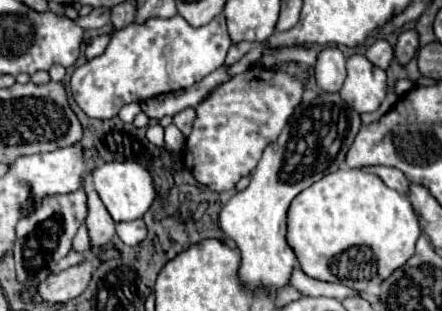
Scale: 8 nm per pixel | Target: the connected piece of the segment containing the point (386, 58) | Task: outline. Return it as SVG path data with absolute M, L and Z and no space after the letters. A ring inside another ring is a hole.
M375 40L369 48L367 48L367 52L365 52L365 56L373 62L373 64L377 64L379 68L389 68L389 64L391 64L391 60L393 60L393 46L387 42L387 40Z

